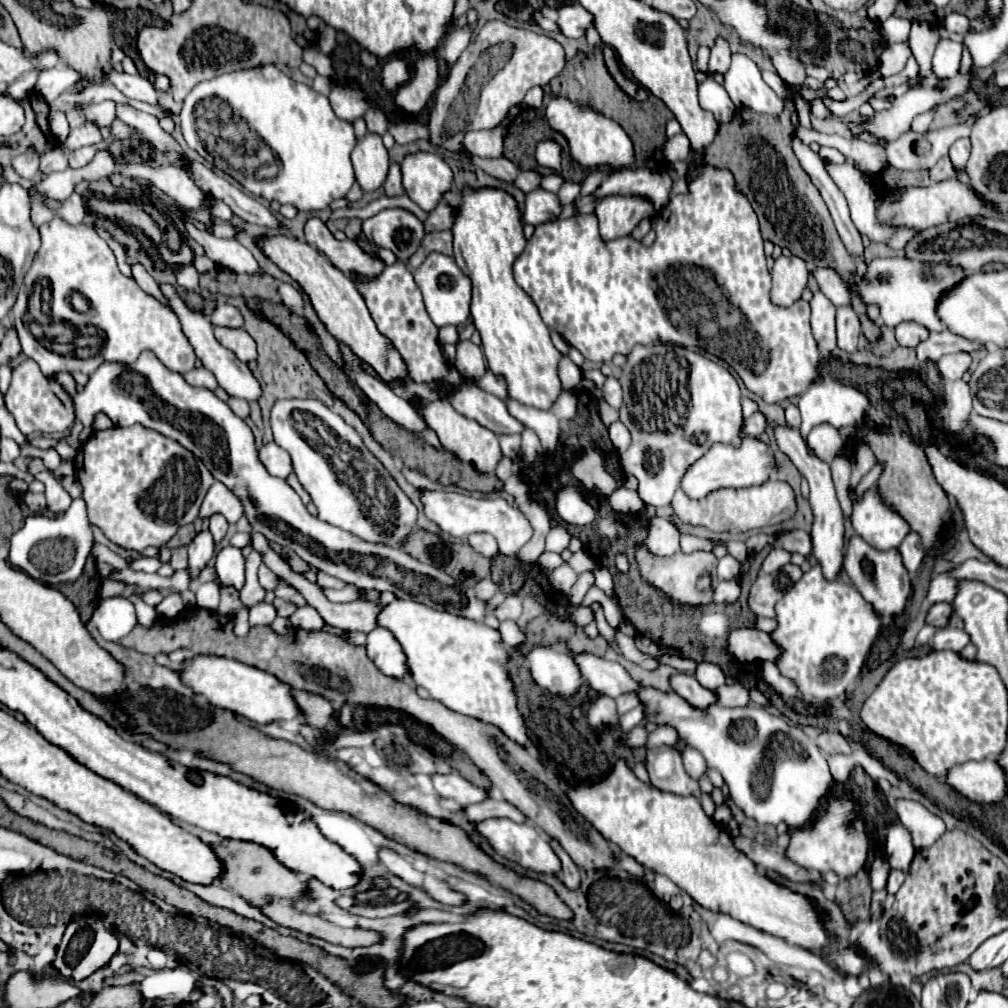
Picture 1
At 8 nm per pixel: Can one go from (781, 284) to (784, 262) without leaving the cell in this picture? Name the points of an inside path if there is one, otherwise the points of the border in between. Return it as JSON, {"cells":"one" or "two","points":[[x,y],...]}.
{"cells":"one","points":[[781,273]]}

